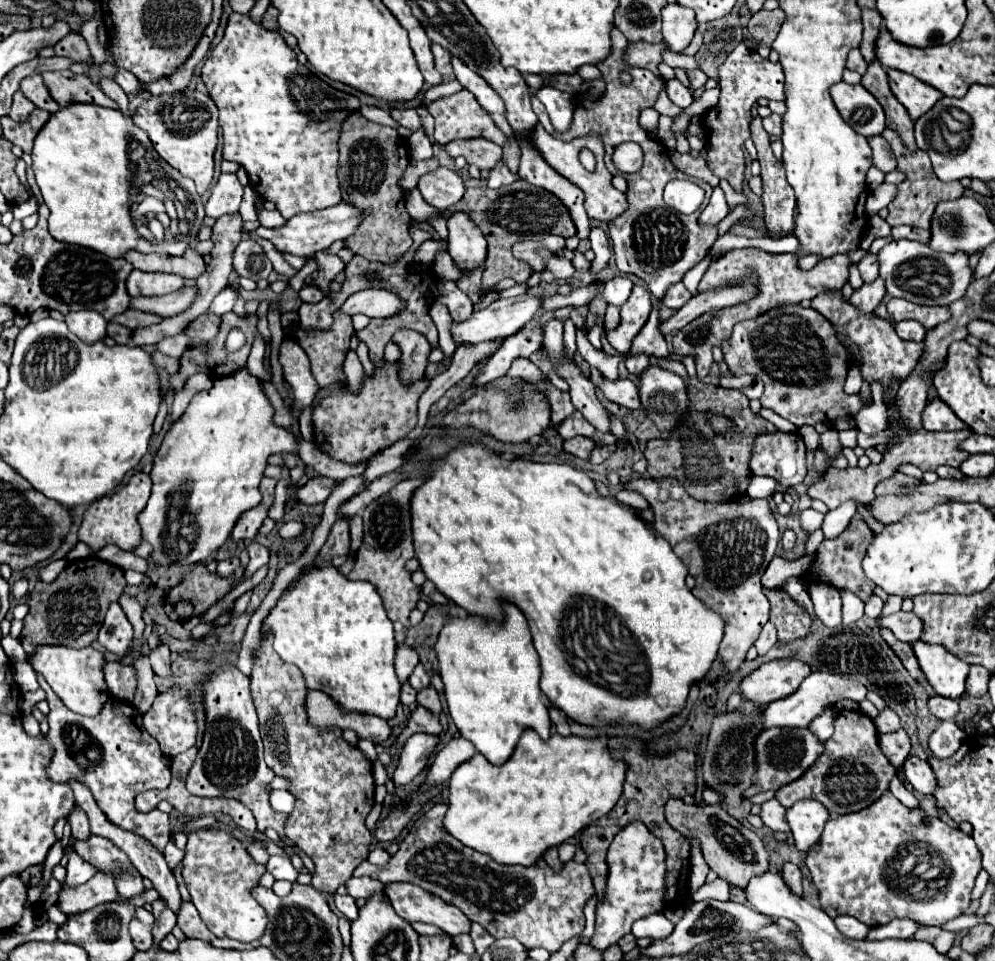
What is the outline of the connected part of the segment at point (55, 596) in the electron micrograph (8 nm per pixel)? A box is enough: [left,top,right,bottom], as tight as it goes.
[21,556,127,656]

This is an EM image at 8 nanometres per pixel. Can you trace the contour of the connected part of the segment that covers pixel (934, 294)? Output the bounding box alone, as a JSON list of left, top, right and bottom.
[877,240,973,306]

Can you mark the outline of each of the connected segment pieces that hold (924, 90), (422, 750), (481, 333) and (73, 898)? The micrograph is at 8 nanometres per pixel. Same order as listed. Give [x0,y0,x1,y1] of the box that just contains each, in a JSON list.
[[887,70,943,120],[393,734,441,786],[451,294,543,346],[57,872,117,916]]

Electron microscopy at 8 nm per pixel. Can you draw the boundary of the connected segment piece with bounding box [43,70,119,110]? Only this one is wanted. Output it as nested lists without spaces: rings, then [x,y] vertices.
[[[71,70],[43,72],[43,80],[51,96],[55,96],[55,102],[59,102],[61,106],[79,102],[79,104],[97,104],[119,110],[119,106],[111,98],[107,98],[105,92],[85,74],[73,74]]]

